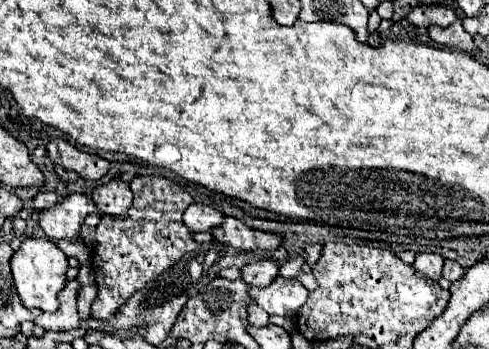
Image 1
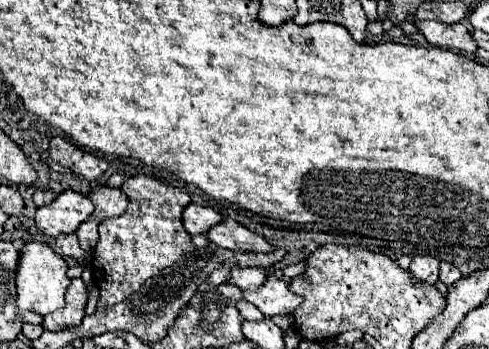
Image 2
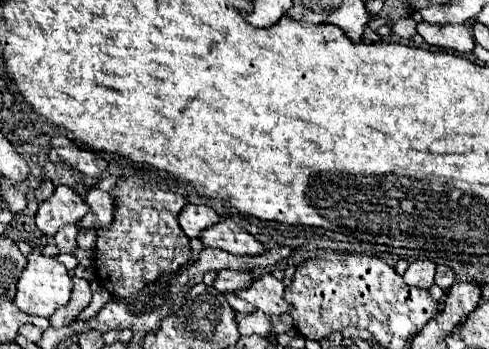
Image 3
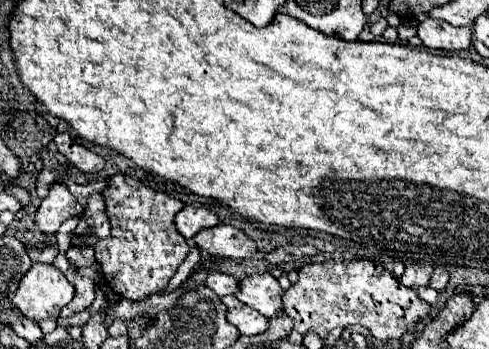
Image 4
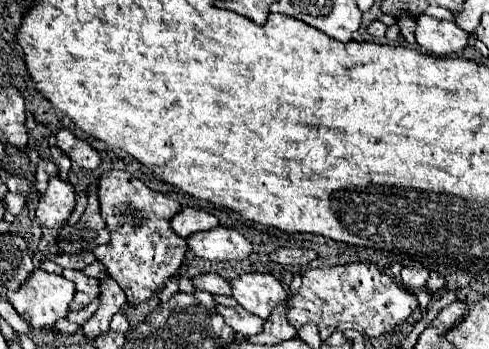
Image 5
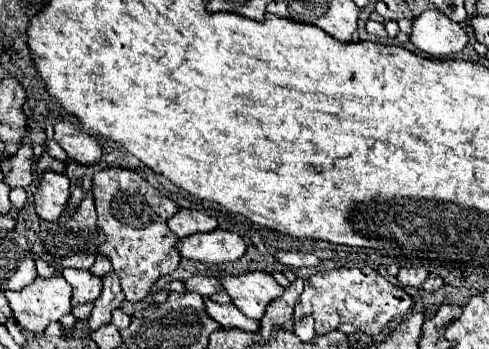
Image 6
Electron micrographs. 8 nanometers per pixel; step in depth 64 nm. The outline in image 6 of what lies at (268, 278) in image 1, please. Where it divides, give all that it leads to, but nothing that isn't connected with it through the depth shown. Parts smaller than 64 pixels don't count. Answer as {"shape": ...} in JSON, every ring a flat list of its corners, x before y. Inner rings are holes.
{"shape":[[192,276,188,280,184,280,184,288,188,292,198,292,200,296,208,298,214,292,222,290,222,284,216,278,208,278,208,276]]}

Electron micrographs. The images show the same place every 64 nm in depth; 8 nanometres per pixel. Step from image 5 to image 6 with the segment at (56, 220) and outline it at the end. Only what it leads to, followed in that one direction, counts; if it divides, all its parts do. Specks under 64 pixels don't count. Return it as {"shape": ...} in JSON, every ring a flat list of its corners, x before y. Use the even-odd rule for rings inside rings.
{"shape":[[44,170,40,174,40,182,34,188,34,206,36,214,44,220,56,222,68,202,68,178,54,170]]}

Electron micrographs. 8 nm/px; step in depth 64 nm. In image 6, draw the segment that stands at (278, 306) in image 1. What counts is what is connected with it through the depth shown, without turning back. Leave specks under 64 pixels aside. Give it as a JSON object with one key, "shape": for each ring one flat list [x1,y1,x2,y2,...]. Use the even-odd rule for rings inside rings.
{"shape":[[248,272,240,276,220,278,224,290,232,298,232,304,248,318,260,320,266,306,276,300,284,288,268,272]]}

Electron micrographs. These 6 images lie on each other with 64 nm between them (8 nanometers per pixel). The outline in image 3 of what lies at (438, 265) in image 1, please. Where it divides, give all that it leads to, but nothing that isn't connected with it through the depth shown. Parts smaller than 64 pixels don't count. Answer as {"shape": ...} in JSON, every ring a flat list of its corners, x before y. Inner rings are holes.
{"shape":[[416,260,408,266,406,274,402,276,408,286,418,286,418,288,428,288,434,284,434,272,436,264,430,260]]}

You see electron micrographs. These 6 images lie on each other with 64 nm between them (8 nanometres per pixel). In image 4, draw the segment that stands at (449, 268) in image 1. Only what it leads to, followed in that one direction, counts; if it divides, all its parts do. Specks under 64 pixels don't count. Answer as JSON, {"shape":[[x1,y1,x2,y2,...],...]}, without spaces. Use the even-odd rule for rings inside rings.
{"shape":[[434,268,428,286,434,290,442,290,442,288,446,288,446,284,448,284,448,272,444,268]]}

